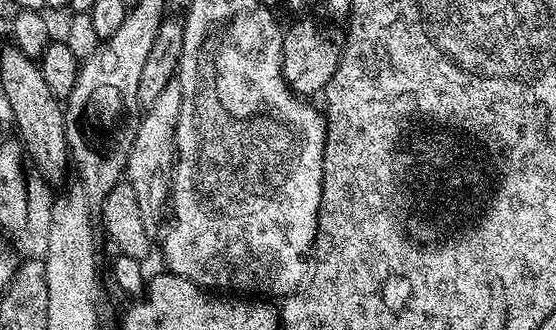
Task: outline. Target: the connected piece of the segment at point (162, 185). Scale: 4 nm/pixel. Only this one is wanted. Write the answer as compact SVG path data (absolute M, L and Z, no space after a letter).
M173 80L166 84L166 88L162 88L162 93L154 99L154 104L150 104L143 111L142 117L137 121L136 135L128 153L126 180L134 188L134 196L138 199L138 208L142 208L142 225L146 227L149 236L159 235L166 222L164 210L166 214L166 207L170 202L172 168L176 164L176 129L178 128L178 112L181 108L182 88L179 81Z

